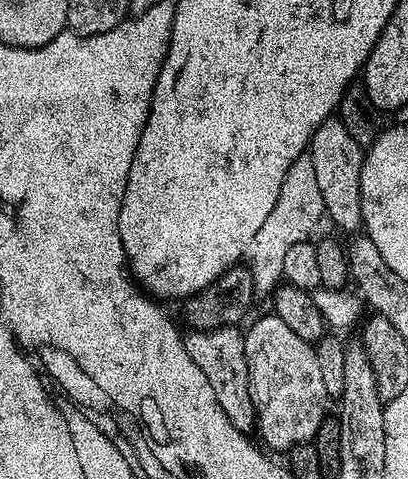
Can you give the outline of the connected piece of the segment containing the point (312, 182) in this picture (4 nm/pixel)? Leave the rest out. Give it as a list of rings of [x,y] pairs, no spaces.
[[[303,155],[288,167],[288,175],[284,175],[284,187],[280,187],[280,197],[276,199],[276,207],[272,207],[268,219],[264,219],[264,227],[256,231],[252,243],[244,254],[244,264],[254,280],[254,292],[259,298],[269,298],[276,286],[283,280],[284,255],[288,247],[301,241],[311,240],[314,228],[324,221],[324,195],[320,195],[320,186],[316,183],[316,170],[312,167],[309,155]]]

